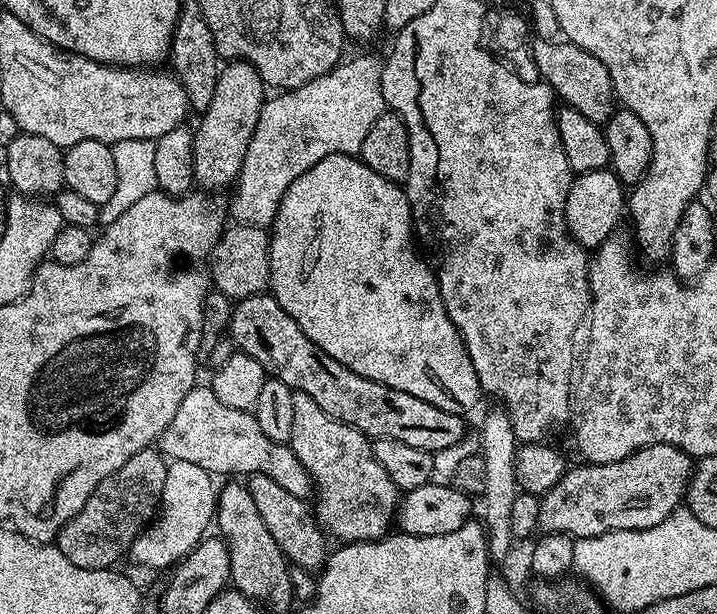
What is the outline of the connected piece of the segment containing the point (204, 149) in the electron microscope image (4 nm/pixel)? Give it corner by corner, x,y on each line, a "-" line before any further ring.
234,60
221,67
218,86
214,86
214,99
199,117
200,129
197,127
192,134
195,183
204,187
201,189
216,190
212,188
224,188
227,184
232,186
239,181
265,99
264,79
252,64

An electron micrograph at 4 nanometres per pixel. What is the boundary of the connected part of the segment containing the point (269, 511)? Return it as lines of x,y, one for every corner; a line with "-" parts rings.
261,472
249,475
246,483
262,522
266,522
266,530
270,530
274,542
278,542
278,546
284,551
285,560
307,570
323,568
326,559
326,547
324,548
326,533
318,523
309,501
294,498
290,490
278,486
274,478
266,478
266,474

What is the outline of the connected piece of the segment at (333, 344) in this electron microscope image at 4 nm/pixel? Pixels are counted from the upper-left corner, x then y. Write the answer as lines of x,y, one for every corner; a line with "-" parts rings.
330,154
322,158
318,166
310,166
310,170
302,174
302,178
294,178
294,182
290,182
290,190
286,190
278,206
278,214
272,219
270,232
268,241
270,294
278,302
278,306
282,306
282,310
286,310
286,314
290,314
290,318
294,318
298,326
302,326
306,338
310,338
310,342
326,350
330,358
338,358
342,366
354,370
354,374
362,374
362,378
370,378
374,382
394,386
394,390
406,390
406,394
414,394
414,398
422,398
422,402
430,402
447,412
468,414
468,411
482,399
478,376
474,374
474,366
470,362
466,346
454,322
450,322
450,314
446,314
446,306
442,302
435,271
430,267
429,261
418,251
418,244
414,239
412,211
408,205
408,194
397,181
382,178
382,174
374,174
374,170
370,170
370,166
366,166
359,155

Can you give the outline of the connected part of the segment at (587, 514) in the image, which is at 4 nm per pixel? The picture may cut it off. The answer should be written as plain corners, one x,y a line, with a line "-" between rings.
651,444
648,448
639,448
637,452
618,462
605,464
580,462
577,468
569,467
563,478
540,497
539,531
544,534
557,532
581,540
601,536
607,532
646,530
650,526
658,526
658,522
666,522
666,518
670,518
675,508
681,507
693,471
693,457
687,456
676,446
665,444

